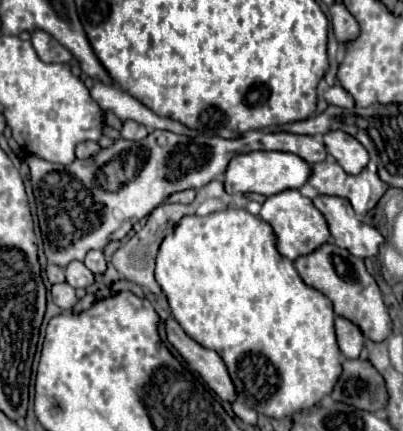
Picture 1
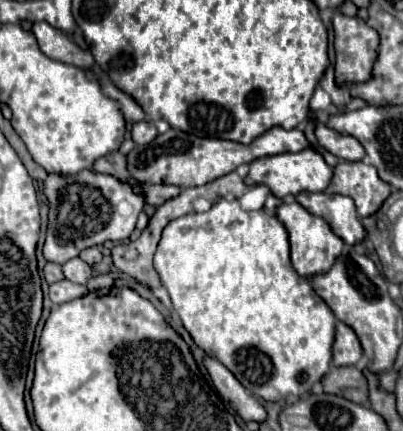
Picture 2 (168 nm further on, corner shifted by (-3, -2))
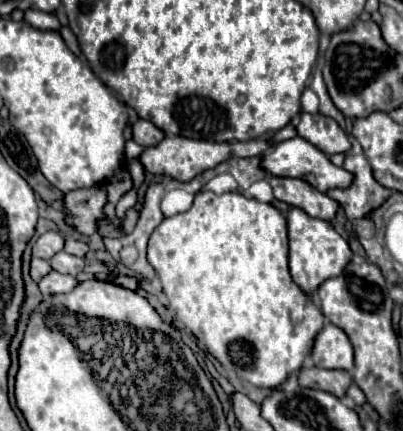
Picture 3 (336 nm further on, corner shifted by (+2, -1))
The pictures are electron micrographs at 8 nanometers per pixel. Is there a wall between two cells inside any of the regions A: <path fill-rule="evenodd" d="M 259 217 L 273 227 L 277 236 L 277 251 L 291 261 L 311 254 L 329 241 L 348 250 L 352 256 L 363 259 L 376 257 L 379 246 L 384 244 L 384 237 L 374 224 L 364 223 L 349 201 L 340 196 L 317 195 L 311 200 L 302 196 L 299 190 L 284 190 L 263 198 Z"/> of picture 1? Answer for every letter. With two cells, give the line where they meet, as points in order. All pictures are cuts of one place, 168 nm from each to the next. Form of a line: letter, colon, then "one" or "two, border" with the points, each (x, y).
A: two, border (312, 200), (314, 207), (326, 221), (332, 240)

